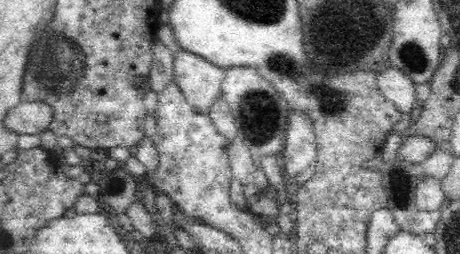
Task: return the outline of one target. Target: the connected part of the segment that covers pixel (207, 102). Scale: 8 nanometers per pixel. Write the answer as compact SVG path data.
M175 49L174 81L195 114L208 116L213 104L222 98L224 76L223 68Z

